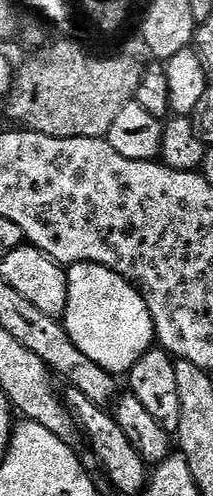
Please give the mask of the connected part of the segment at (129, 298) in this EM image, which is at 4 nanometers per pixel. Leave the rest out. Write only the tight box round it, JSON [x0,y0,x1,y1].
[62,264,156,374]

